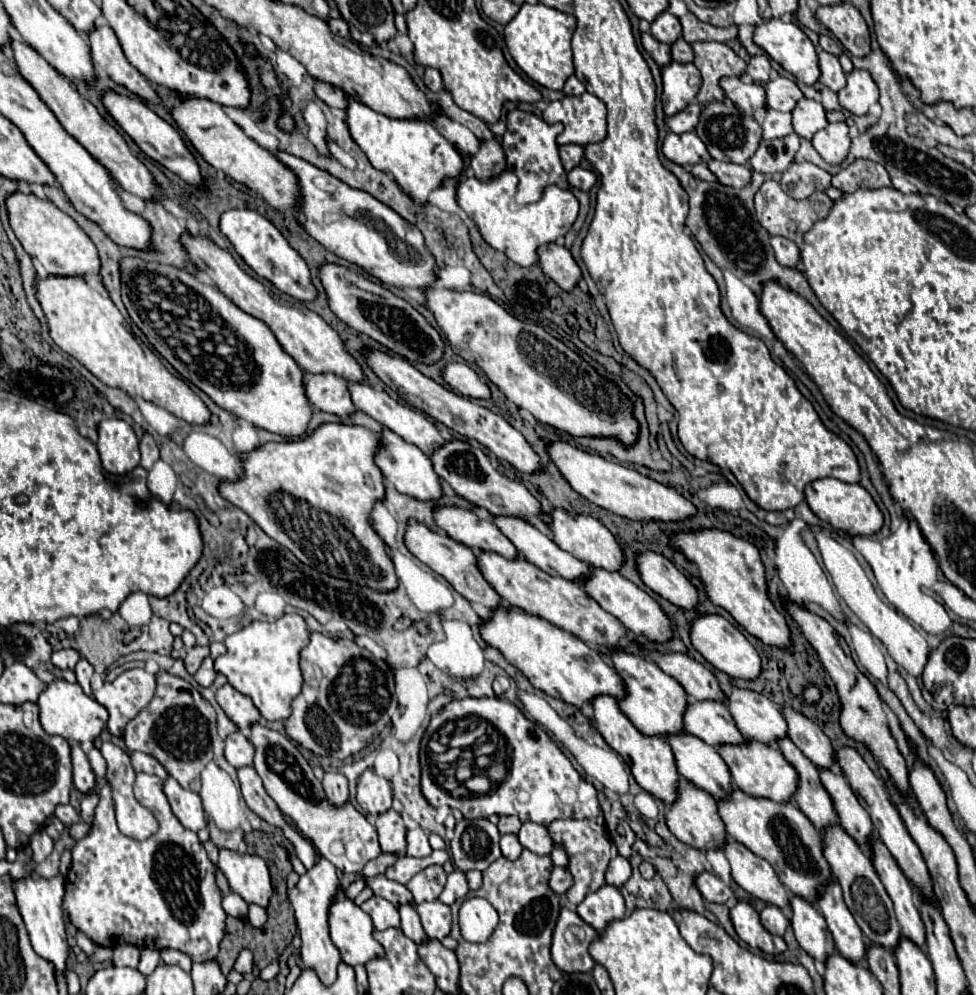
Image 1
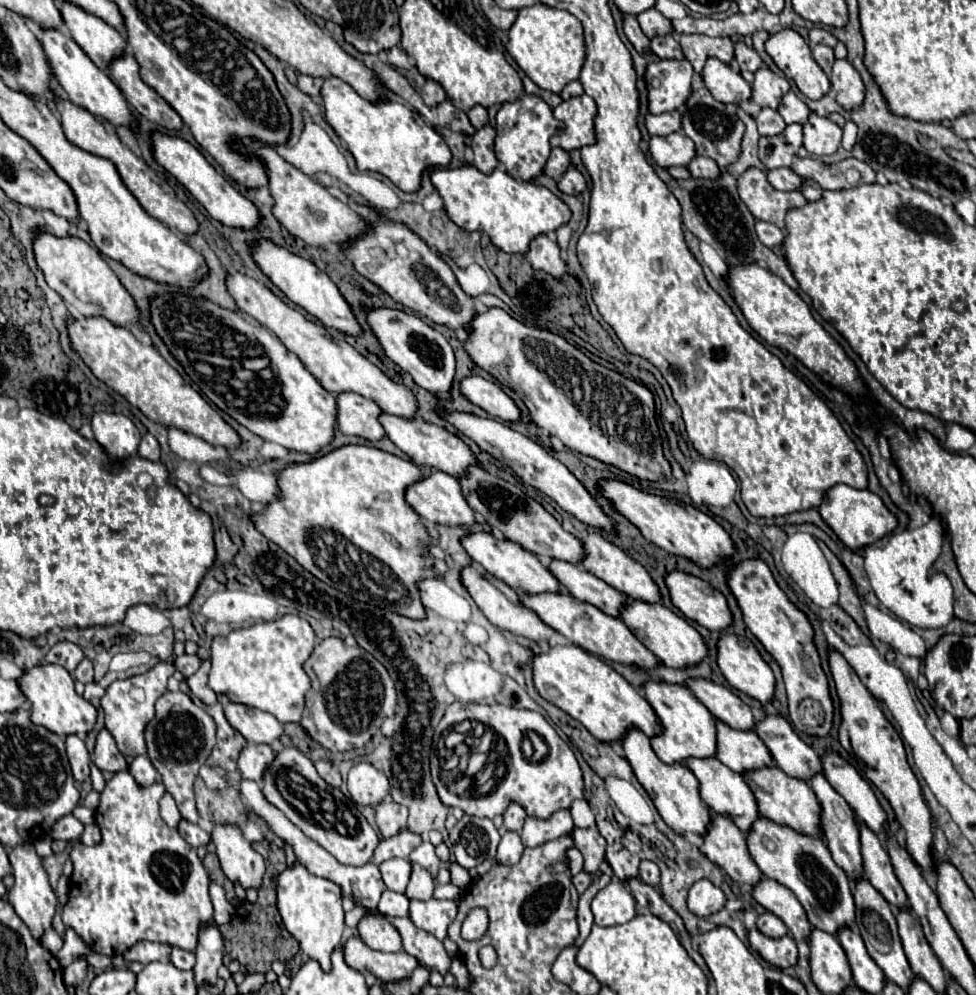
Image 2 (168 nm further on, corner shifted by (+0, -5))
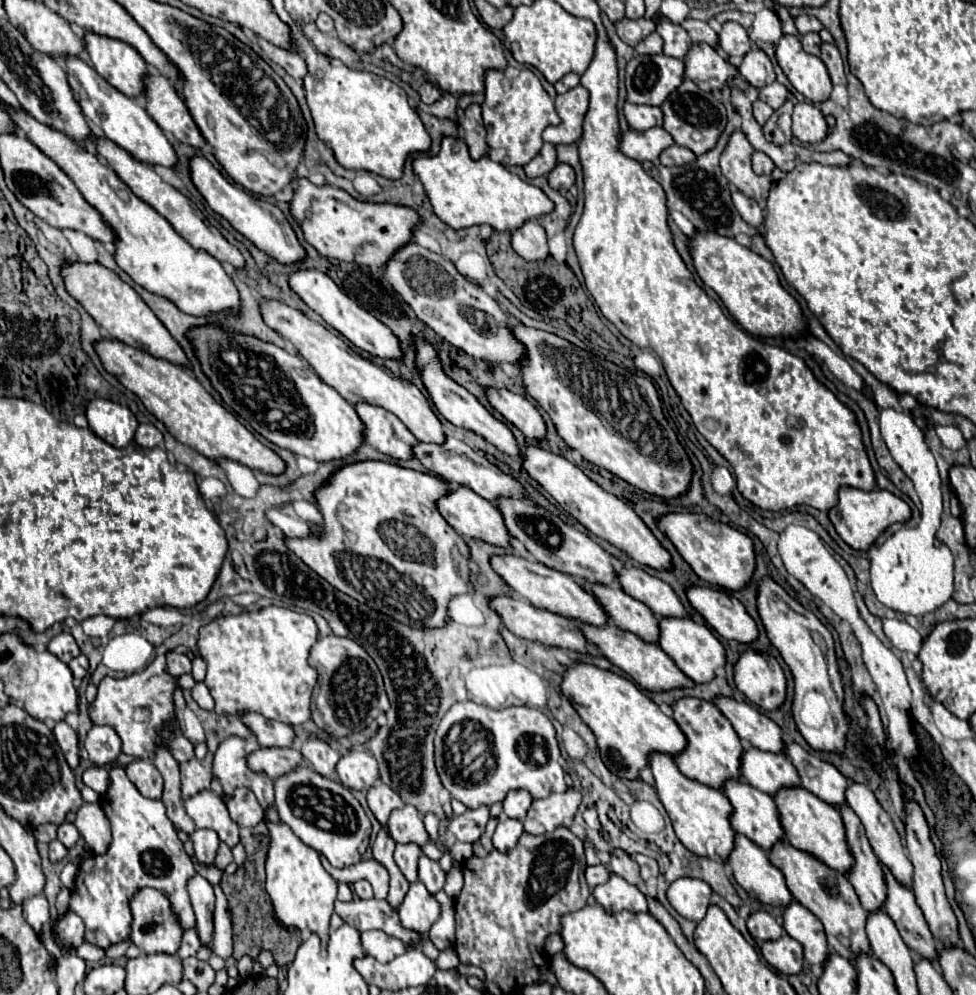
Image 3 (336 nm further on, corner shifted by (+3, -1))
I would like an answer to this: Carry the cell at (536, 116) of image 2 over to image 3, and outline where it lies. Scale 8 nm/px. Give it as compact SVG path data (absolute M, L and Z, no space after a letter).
M528 68L520 70L516 78L508 78L502 70L486 70L484 84L486 84L486 98L482 102L482 118L488 146L494 150L498 148L506 150L506 156L502 160L504 164L524 166L542 148L544 128L560 122L554 110L554 100L542 88L538 76Z

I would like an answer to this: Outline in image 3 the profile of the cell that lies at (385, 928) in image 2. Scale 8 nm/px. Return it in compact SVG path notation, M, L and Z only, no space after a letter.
M382 930L362 932L362 946L364 946L366 954L374 956L380 962L390 962L410 948L406 942L392 938L388 934L384 934Z

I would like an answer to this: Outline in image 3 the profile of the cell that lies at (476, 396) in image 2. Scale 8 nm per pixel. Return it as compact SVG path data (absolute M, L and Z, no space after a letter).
M508 390L486 392L488 402L508 420L512 422L528 440L544 440L546 438L546 422L538 408L522 394L514 394Z

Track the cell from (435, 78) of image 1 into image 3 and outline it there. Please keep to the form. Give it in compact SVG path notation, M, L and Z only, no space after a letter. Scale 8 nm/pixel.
M424 82L420 88L418 88L418 94L422 98L424 104L434 104L440 96L442 96L442 90L430 82Z

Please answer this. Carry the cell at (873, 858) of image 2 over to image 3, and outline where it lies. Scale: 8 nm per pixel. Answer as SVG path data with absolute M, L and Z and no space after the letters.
M886 868L884 874L886 884L890 886L890 894L884 906L886 914L894 920L902 940L918 958L936 962L938 960L936 942L934 936L930 934L930 928L926 926L926 920L922 918L922 910L918 910L918 904L914 902L914 892L910 888L904 888L900 882L894 882Z

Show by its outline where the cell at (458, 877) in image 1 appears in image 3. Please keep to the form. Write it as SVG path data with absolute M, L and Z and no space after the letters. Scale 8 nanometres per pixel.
M438 892L436 900L440 902L442 912L439 919L430 928L428 936L438 950L444 950L444 948L453 946L455 942L454 902L444 892Z

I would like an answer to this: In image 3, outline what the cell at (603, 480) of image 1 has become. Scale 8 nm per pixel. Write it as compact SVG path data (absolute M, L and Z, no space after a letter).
M668 514L658 520L658 526L674 542L674 546L690 564L690 568L708 584L720 586L728 592L740 592L752 580L756 556L754 542L748 534L742 534L728 524L714 522L702 514Z

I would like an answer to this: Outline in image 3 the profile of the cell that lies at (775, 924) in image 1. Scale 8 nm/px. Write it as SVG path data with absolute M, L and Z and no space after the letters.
M764 910L750 914L750 918L746 920L746 926L748 926L748 932L752 934L752 938L758 942L778 940L784 934L784 928Z

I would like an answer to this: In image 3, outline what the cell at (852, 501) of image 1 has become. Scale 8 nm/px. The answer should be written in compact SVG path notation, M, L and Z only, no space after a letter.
M840 488L840 502L836 508L832 508L830 512L830 520L838 532L838 536L854 550L868 550L876 538L890 526L890 524L896 524L896 522L908 522L912 512L910 512L910 506L894 496L892 492L888 490L870 490L870 492L864 492L864 490L858 490L858 488Z

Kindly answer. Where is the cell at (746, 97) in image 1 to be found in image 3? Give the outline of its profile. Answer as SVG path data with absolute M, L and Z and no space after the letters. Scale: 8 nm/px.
M690 44L690 50L684 56L684 74L692 82L698 82L702 90L720 90L730 82L730 78L734 78L736 68L728 64L712 46Z

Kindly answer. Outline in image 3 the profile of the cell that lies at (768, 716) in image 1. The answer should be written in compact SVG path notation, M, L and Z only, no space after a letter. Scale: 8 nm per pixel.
M796 742L786 746L786 756L796 766L796 770L802 778L802 786L808 792L812 792L814 796L818 796L820 800L824 800L826 804L836 806L836 808L846 804L848 780L832 764L808 754Z

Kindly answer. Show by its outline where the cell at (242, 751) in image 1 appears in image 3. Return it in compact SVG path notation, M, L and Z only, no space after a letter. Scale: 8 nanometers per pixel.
M260 748L250 754L250 768L262 770L270 778L280 778L296 770L304 762L304 756L294 748Z

